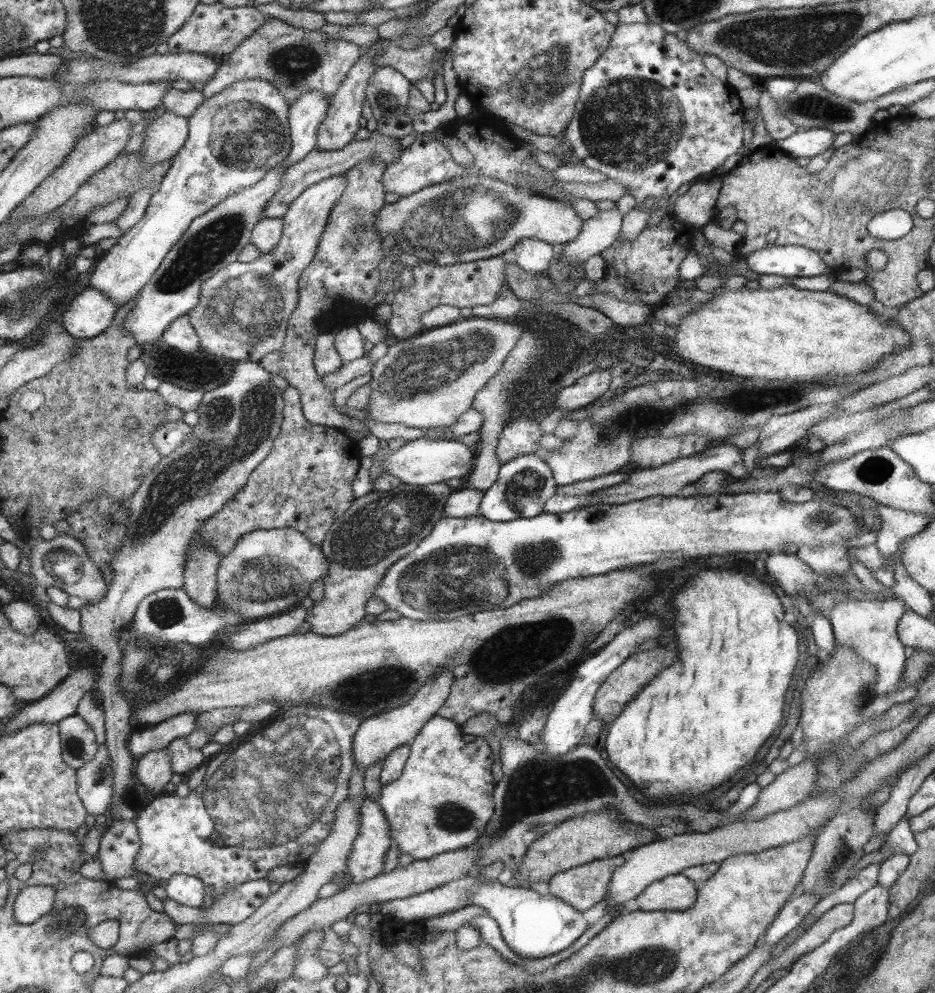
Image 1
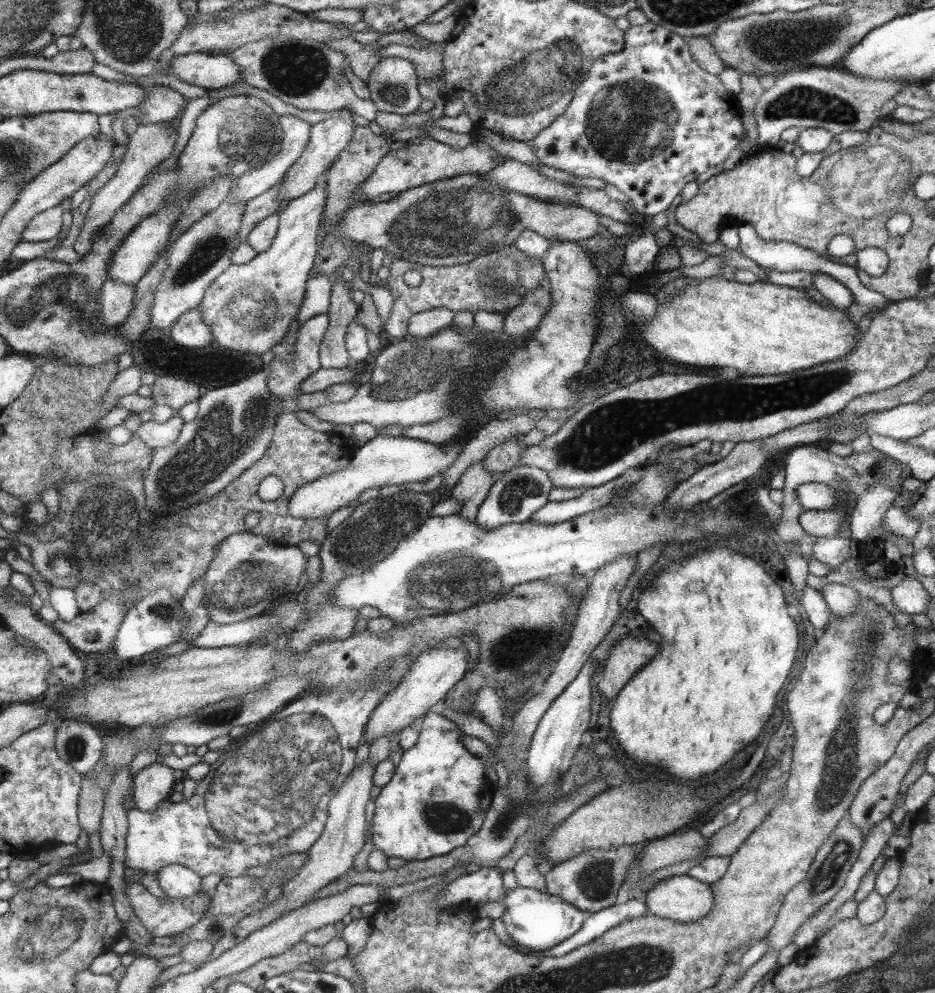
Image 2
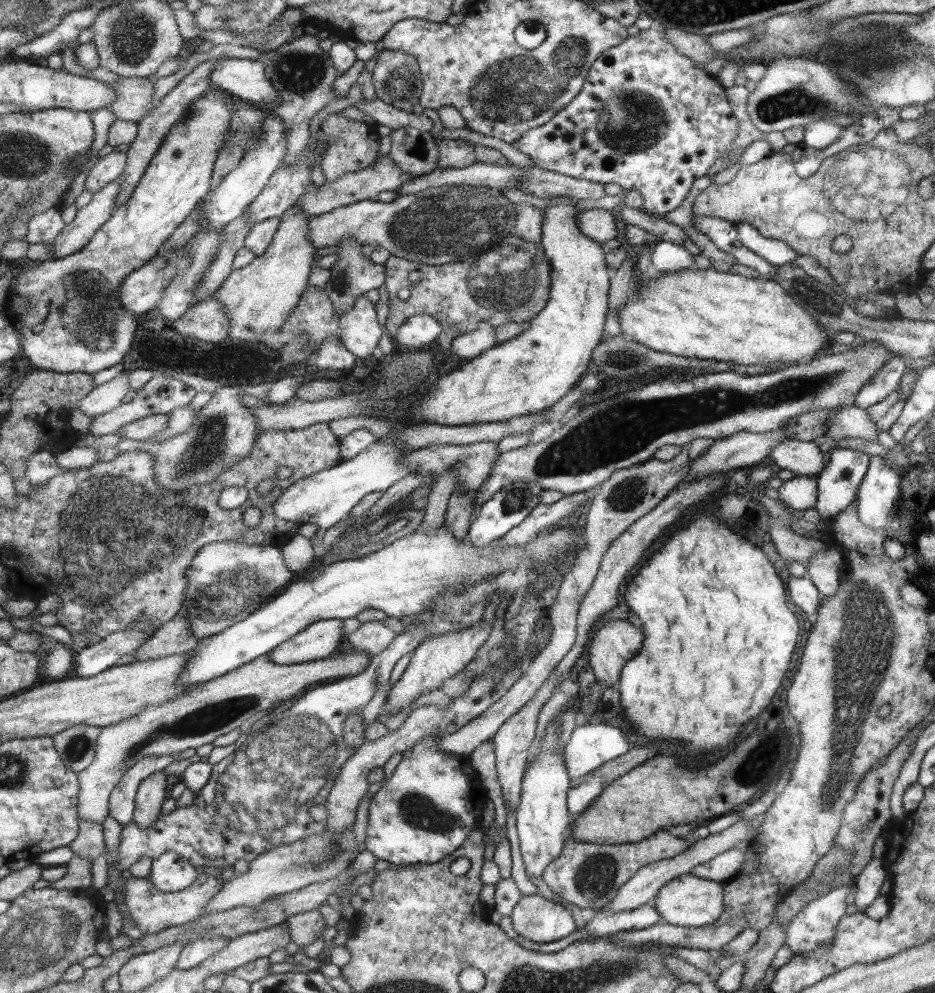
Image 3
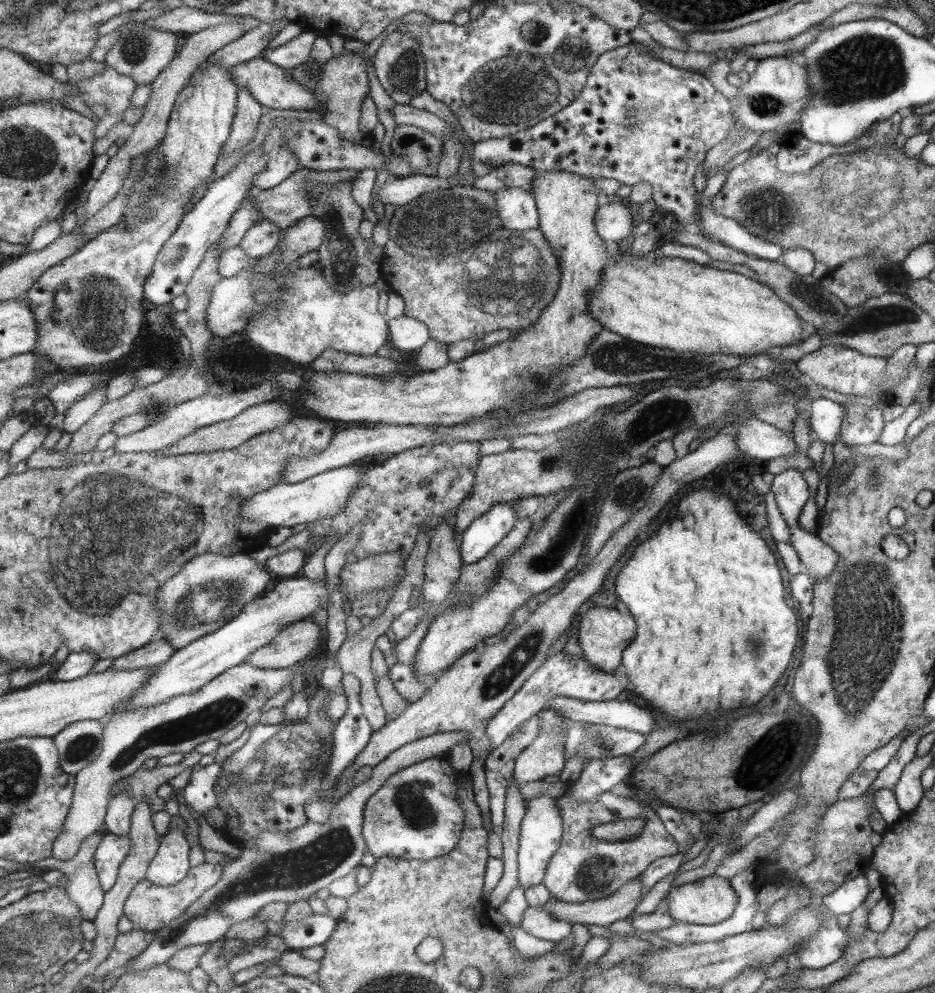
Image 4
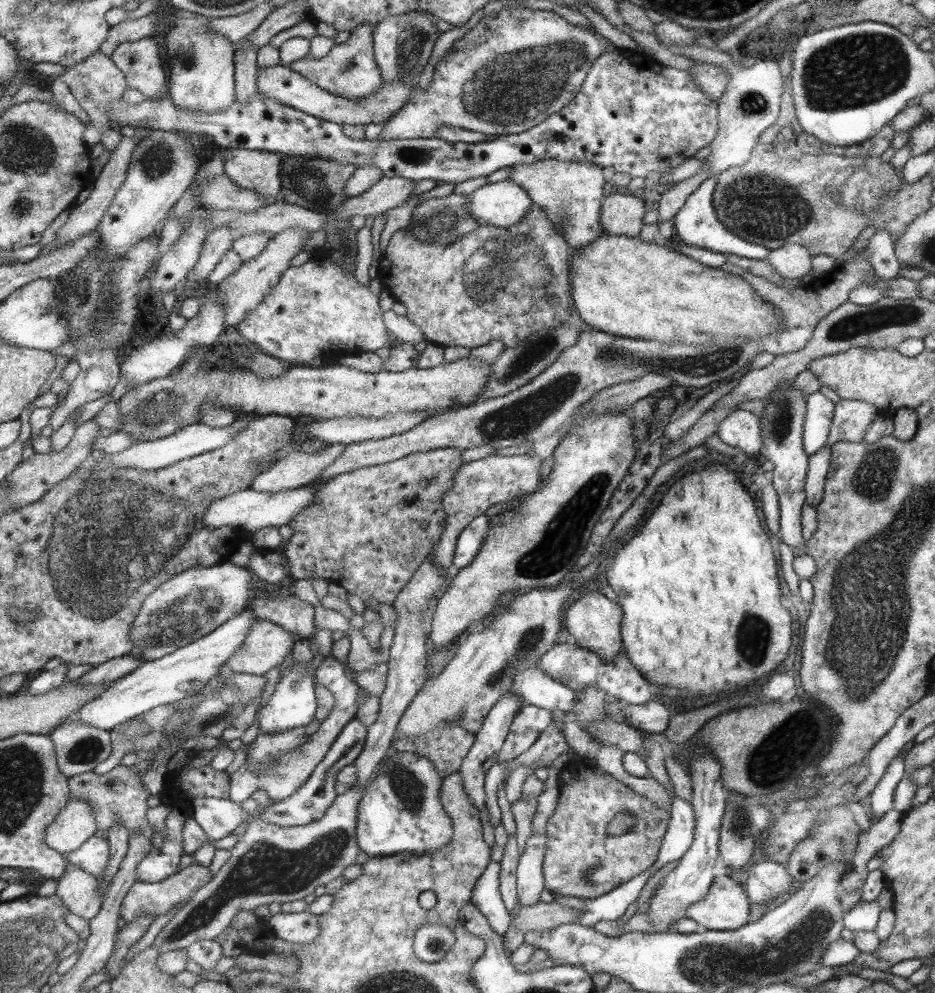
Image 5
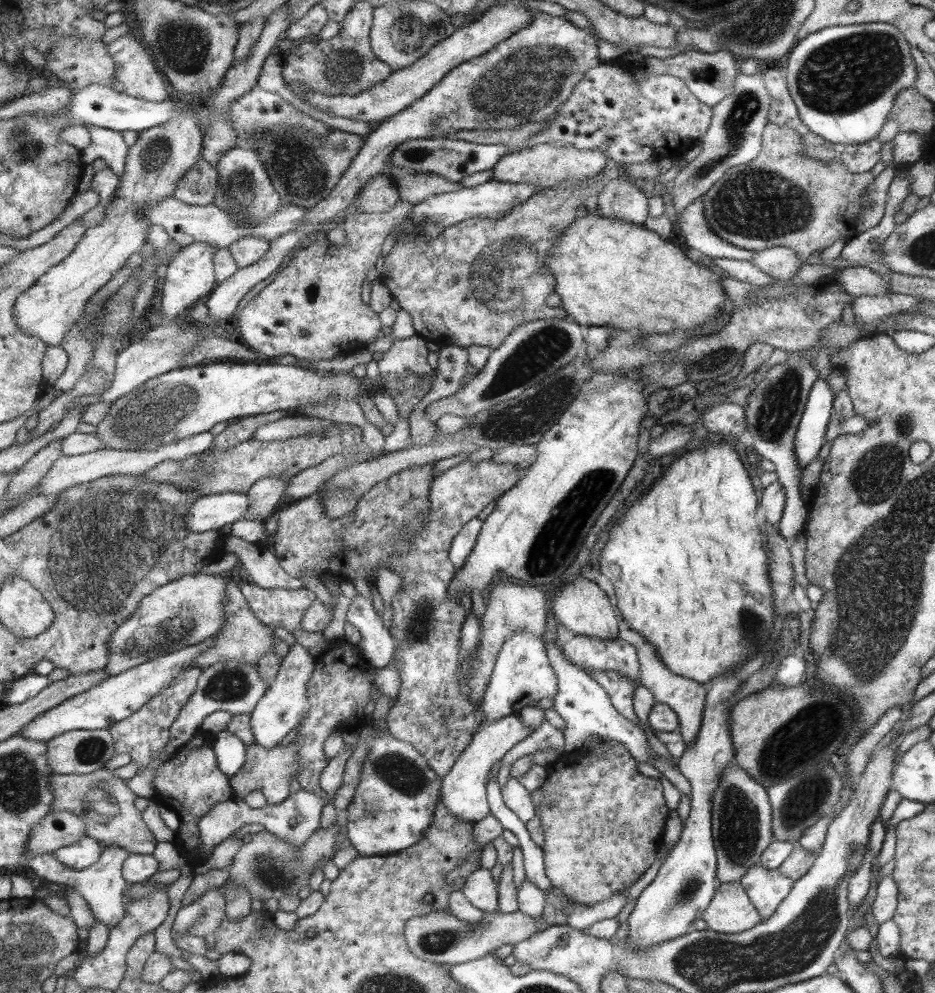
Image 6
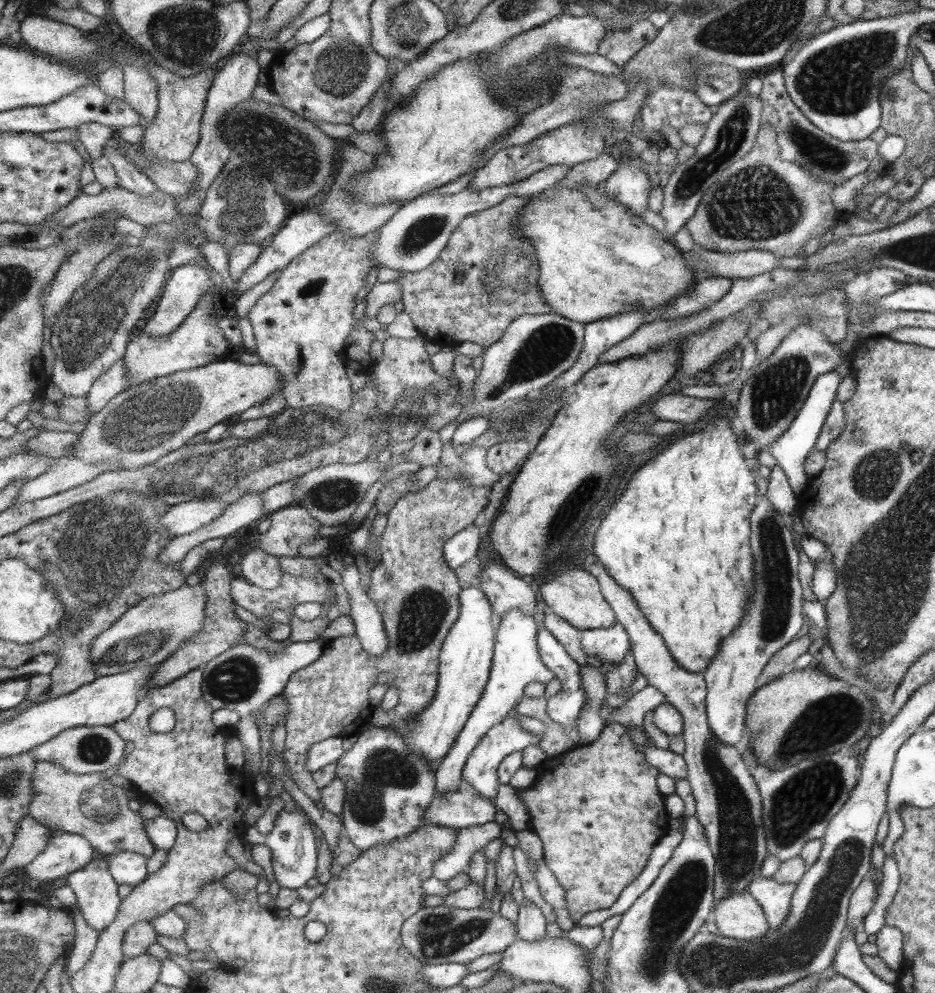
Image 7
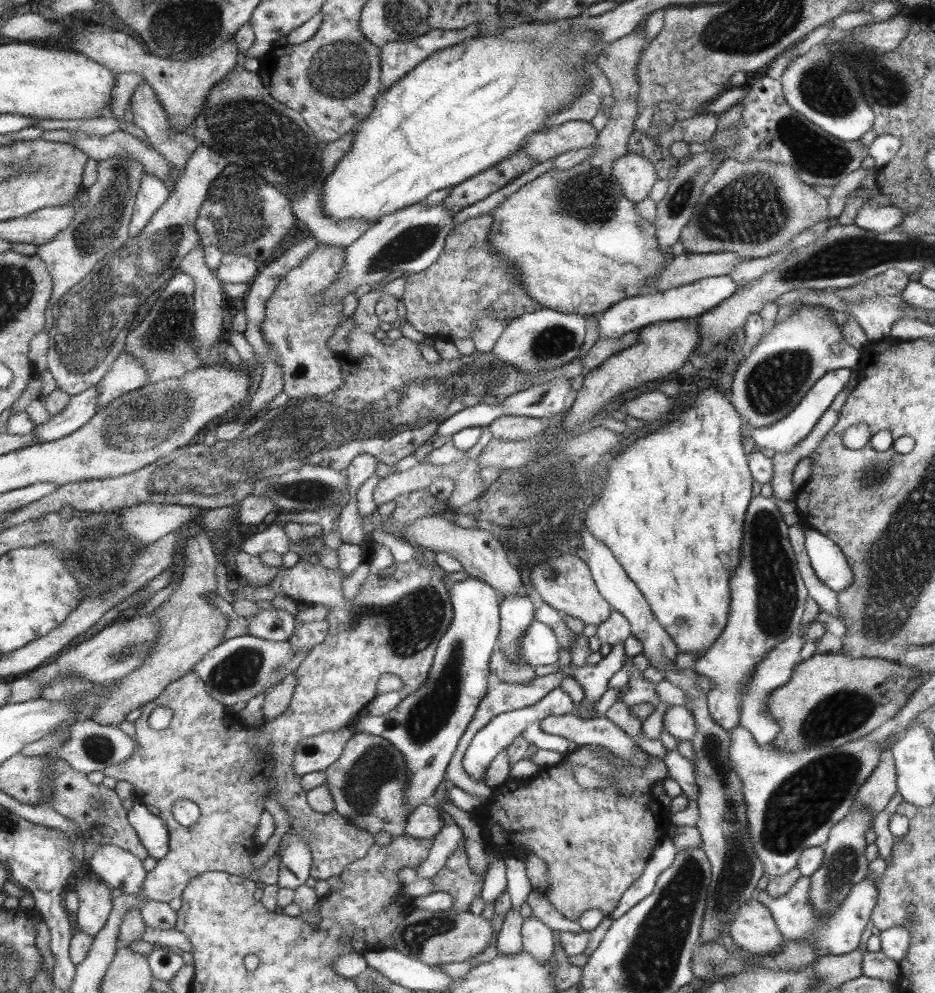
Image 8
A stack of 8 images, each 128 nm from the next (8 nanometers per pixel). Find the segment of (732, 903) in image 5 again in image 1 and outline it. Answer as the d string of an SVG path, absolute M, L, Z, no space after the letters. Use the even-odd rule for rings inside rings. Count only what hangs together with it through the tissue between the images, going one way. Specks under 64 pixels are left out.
M680 873L665 877L651 883L634 899L637 910L647 911L680 911L688 909L695 903L697 885Z

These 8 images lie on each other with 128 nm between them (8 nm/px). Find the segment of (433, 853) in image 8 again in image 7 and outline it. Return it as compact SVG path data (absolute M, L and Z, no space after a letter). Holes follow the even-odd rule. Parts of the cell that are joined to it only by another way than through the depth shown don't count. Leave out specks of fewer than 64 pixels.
M494 821L480 826L471 826L456 830L453 847L432 868L432 877L439 883L451 881L455 875L465 873L473 853L482 853L489 842L497 839L501 828Z

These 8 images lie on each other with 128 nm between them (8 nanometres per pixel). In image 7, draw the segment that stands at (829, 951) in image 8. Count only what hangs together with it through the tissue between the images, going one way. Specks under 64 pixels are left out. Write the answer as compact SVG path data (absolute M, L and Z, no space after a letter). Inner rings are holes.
M869 873L863 876L861 882L849 896L847 902L847 914L845 915L845 933L850 929L855 930L861 927L862 918L867 914L875 900L878 888L873 884ZM758 877L749 884L747 892L760 904L764 911L767 924L771 930L783 926L791 911L792 893L796 891L797 884L777 884L770 878Z

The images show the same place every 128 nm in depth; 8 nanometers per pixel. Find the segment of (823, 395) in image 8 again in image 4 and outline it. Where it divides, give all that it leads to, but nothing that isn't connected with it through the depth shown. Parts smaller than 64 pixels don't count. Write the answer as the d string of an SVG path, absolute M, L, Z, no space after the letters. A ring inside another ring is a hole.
M821 397L815 398L807 409L810 413L808 426L811 430L812 438L817 438L817 440L821 440L821 442L833 447L836 442L840 441L840 426L844 421L844 406Z

